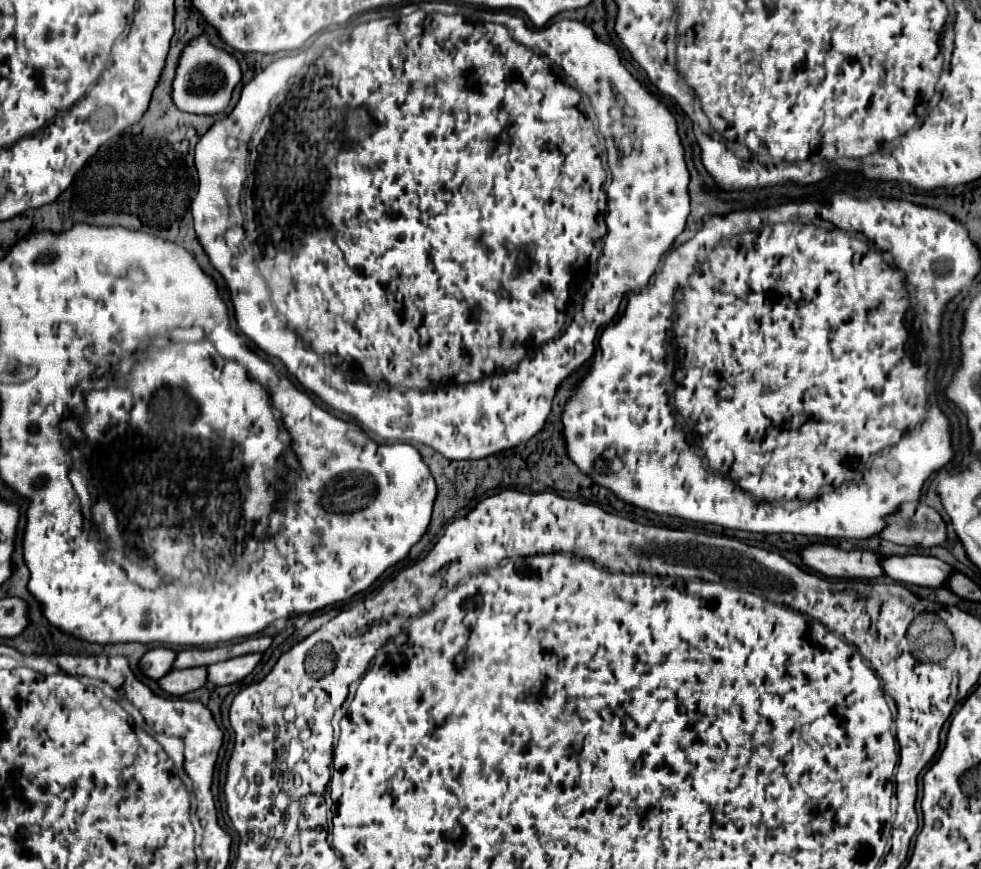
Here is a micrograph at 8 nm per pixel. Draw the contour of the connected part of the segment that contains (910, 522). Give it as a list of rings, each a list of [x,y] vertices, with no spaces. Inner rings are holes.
[[[901,503],[893,515],[885,517],[885,531],[881,533],[881,539],[907,547],[933,547],[945,543],[945,535],[945,523],[933,507]]]

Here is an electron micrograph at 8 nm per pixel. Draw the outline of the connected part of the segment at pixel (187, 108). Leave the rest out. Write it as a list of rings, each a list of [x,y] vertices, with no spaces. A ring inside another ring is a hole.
[[[203,33],[197,39],[191,39],[179,57],[175,79],[171,83],[171,99],[179,111],[195,115],[215,115],[225,111],[231,101],[231,93],[239,81],[241,67],[235,55],[211,45],[209,37]]]

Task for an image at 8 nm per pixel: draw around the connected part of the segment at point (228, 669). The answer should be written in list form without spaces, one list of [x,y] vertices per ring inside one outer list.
[[[249,653],[241,657],[233,657],[215,665],[207,667],[207,681],[213,685],[231,685],[247,677],[253,667],[259,663],[261,655],[259,653]]]

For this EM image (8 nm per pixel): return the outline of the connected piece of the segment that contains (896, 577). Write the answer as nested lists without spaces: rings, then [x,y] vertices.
[[[927,555],[881,557],[881,569],[893,581],[921,587],[943,587],[945,577],[953,573],[945,561]]]

